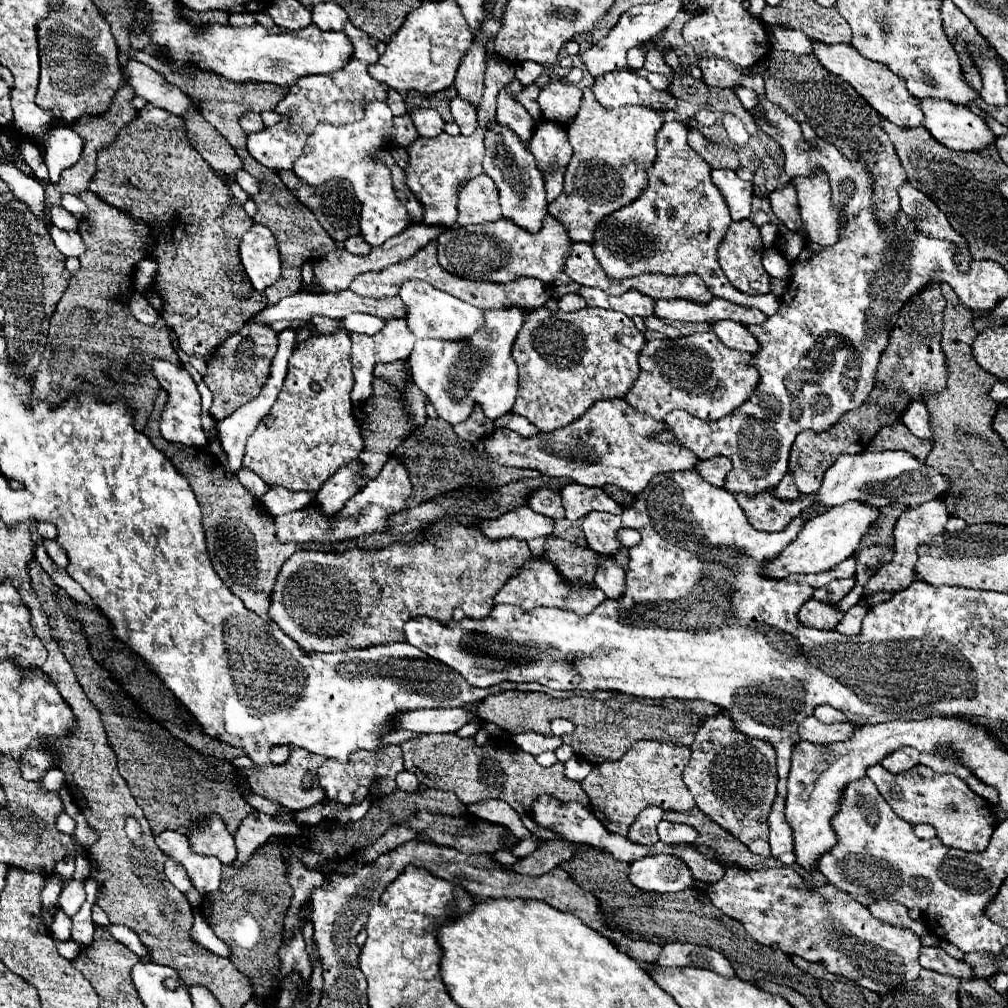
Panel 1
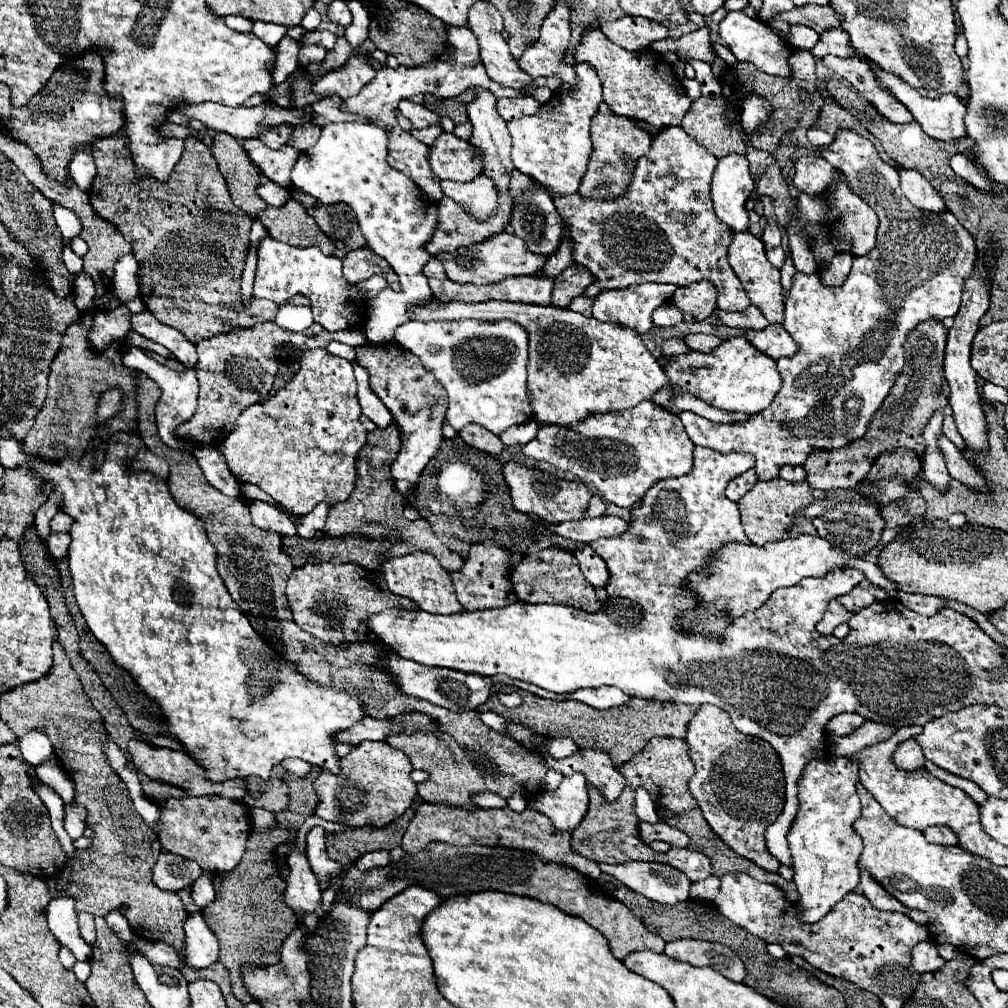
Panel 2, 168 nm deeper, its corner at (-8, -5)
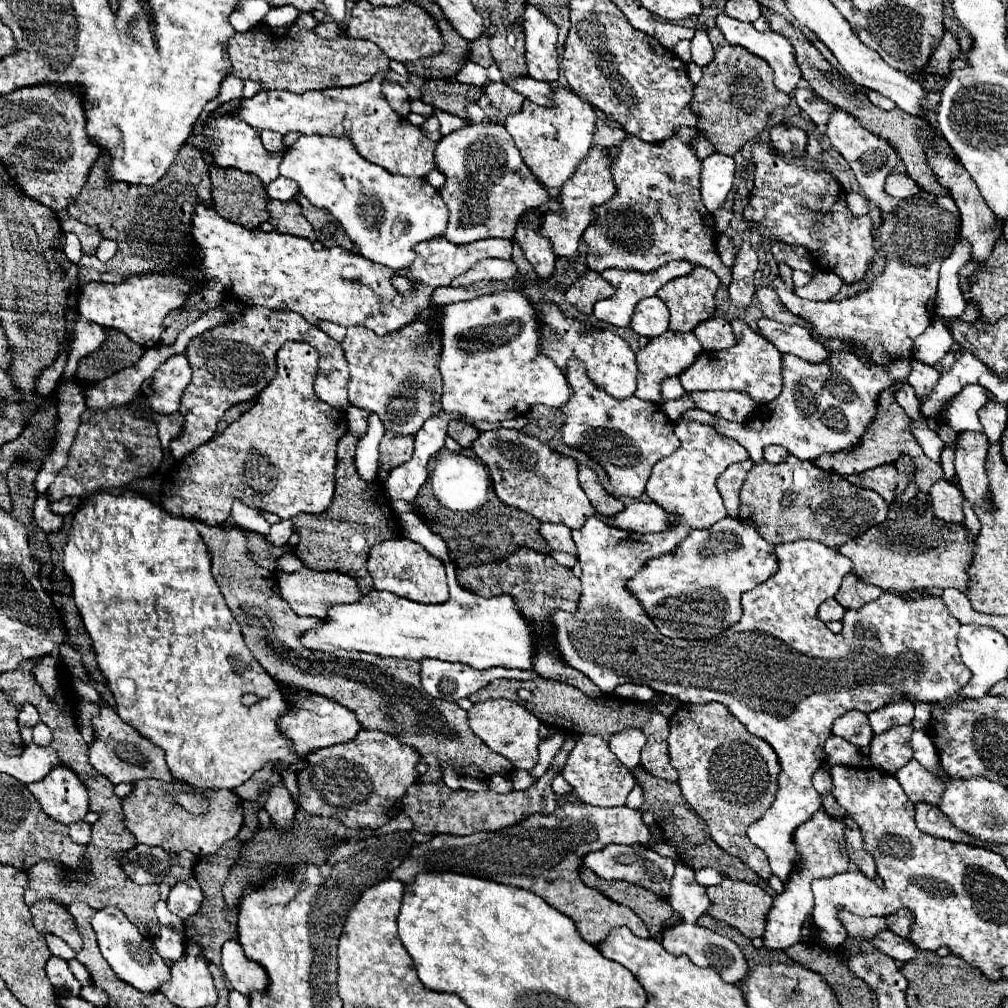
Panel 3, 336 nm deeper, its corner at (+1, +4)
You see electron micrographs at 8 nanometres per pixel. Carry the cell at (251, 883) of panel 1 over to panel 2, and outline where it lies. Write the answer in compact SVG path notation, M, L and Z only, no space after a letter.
M313 768L311 774L303 780L291 778L289 784L289 806L275 814L277 828L275 830L253 830L247 840L247 850L241 858L241 862L229 870L229 872L217 872L213 874L215 884L215 900L201 912L203 920L211 928L211 932L219 940L219 962L229 970L231 974L231 988L239 1002L249 1004L253 998L249 998L239 968L241 966L269 966L277 964L281 958L281 944L287 940L287 936L297 926L297 916L293 908L289 908L283 900L287 884L277 876L277 864L275 864L275 846L283 844L289 836L287 828L299 828L309 814L315 812L315 790L313 790L313 776L317 776L321 770Z

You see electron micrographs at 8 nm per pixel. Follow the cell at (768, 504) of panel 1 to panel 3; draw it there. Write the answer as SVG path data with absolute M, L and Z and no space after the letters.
M794 455L778 465L754 465L740 489L738 519L772 545L812 539L838 549L844 541L856 539L872 525L882 523L886 515L888 503L876 491L856 487L844 477L826 473L812 461L800 461Z

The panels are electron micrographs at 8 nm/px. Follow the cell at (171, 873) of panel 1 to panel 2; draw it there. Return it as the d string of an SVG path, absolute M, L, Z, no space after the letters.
M161 852L151 870L151 880L161 890L179 892L185 886L193 884L201 876L201 872L203 870L197 866L197 862L189 862L169 852Z

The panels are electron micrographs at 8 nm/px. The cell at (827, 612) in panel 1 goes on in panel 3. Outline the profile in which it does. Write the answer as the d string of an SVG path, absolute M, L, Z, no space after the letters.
M828 599L828 601L824 601L822 605L820 605L820 609L818 609L818 615L820 615L820 619L826 623L826 621L840 621L842 617L844 617L844 613L846 613L846 609L836 601L836 599Z

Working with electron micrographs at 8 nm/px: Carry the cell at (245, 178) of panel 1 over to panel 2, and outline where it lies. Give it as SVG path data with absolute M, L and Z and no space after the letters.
M265 182L265 184L261 184L261 186L257 188L257 192L259 192L259 196L261 196L267 204L271 204L271 206L283 206L283 204L291 198L289 190L283 188L283 186L279 186L279 184L275 184L275 182Z

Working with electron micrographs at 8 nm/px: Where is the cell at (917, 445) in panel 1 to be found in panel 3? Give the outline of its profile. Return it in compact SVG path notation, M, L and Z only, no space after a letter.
M884 463L880 467L868 469L864 473L848 475L846 479L858 487L872 489L872 491L880 493L888 503L892 503L894 501L894 489L898 483L898 469L894 463Z

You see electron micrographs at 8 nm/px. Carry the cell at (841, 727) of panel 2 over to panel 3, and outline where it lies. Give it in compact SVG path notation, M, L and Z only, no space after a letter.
M848 711L834 721L832 733L852 741L858 747L868 747L872 741L872 729L868 725L868 717L862 711Z

